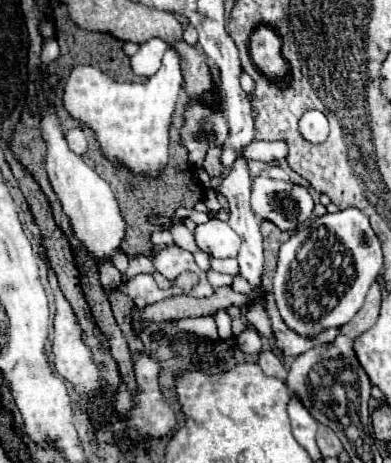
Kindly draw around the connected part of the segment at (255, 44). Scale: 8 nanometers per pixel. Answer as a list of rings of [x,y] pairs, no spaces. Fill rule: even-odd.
[[[257,26],[250,37],[249,51],[253,64],[269,80],[285,82],[291,74],[289,62],[281,56],[281,38],[271,26]]]

